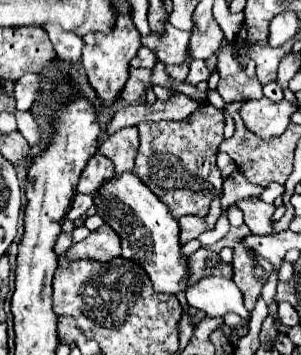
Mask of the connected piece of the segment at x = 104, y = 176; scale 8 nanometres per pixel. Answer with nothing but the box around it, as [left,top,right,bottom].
[78,154,114,194]

